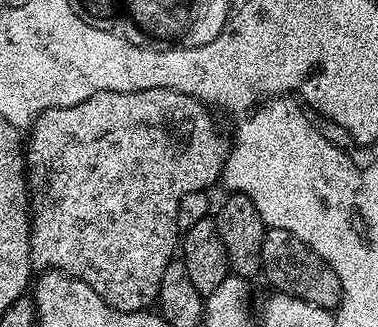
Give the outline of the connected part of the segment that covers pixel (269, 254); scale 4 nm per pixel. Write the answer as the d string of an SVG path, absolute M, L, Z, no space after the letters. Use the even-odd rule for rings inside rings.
M268 228L263 237L263 257L261 269L264 278L269 278L270 288L282 295L299 297L299 301L307 301L311 305L319 305L330 309L341 302L341 282L335 269L324 263L311 248L299 237L287 233L287 229Z

